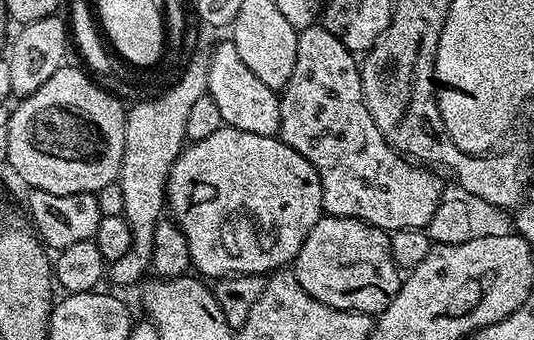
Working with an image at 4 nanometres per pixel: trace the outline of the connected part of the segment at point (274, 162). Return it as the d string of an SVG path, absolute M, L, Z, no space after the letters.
M222 125L219 132L214 132L212 136L207 136L207 140L186 145L182 149L181 155L173 161L173 166L169 169L169 180L167 183L167 210L172 221L183 232L183 236L189 245L189 260L192 269L196 271L202 279L216 280L226 278L228 274L260 274L268 275L270 272L288 267L294 261L311 228L323 217L323 192L321 191L321 181L319 172L295 148L291 148L287 143L281 141L277 136L255 136L255 132L243 132L236 130L234 126Z

